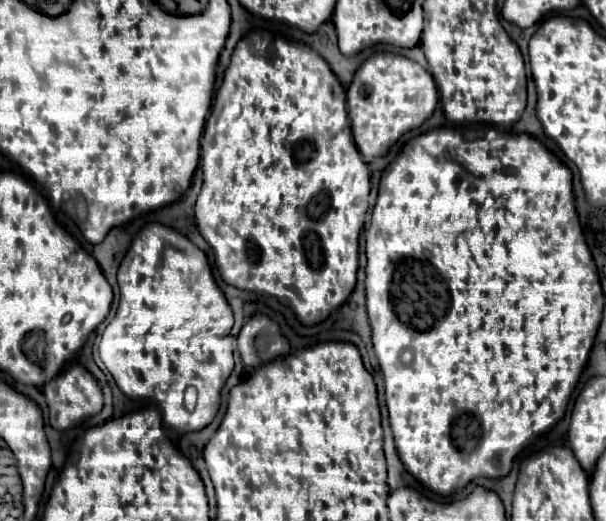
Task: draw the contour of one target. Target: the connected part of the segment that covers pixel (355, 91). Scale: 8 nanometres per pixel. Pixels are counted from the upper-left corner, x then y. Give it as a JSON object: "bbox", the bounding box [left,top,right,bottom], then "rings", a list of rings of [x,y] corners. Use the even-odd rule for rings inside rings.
{"bbox":[347,52,439,160],"rings":[[[379,52],[367,58],[347,90],[347,112],[361,156],[365,160],[385,156],[407,130],[421,126],[433,114],[437,100],[439,92],[433,76],[417,62],[391,52]]]}

